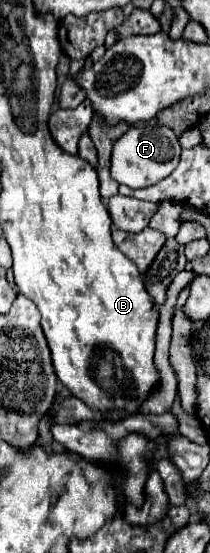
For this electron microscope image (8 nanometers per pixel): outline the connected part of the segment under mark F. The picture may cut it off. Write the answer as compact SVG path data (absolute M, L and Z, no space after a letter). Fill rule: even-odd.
M157 125L157 127L131 127L119 141L113 145L111 157L111 177L117 183L123 183L131 189L141 189L155 185L157 181L165 179L177 167L181 155L181 145L173 129Z

